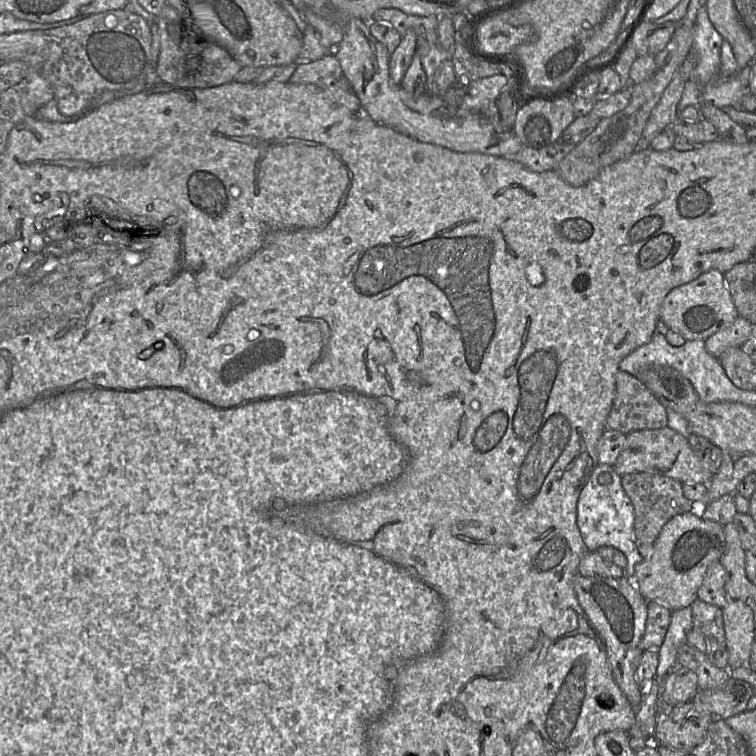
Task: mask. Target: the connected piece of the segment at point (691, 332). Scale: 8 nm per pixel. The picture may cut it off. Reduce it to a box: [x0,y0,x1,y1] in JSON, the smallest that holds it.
[660,269,739,340]

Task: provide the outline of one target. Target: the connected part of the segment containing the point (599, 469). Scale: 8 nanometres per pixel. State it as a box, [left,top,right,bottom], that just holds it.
[577,464,644,580]

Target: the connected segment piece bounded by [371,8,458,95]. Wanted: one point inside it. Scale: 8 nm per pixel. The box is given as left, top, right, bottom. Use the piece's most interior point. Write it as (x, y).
(437, 65)

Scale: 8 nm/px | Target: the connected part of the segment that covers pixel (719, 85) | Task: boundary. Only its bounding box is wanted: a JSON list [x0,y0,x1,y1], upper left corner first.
[689,6,751,109]

